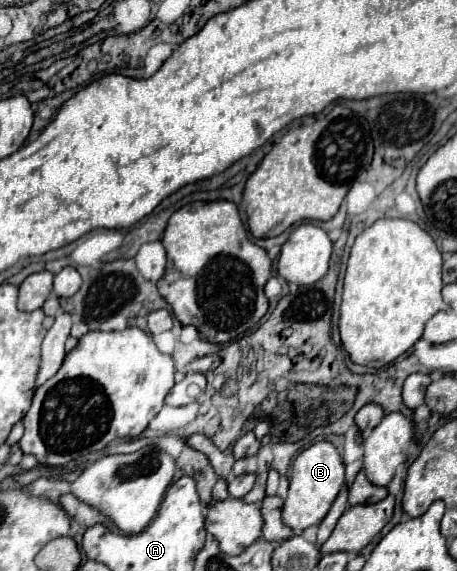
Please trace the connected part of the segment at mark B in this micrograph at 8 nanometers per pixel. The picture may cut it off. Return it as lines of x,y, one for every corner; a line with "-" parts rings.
325,440
309,446
293,462
289,476
289,496
283,506
283,522
295,532
301,532
309,526
317,526
329,512
331,504
335,502
339,490
343,488
343,482
345,482
345,466
341,462
337,448

